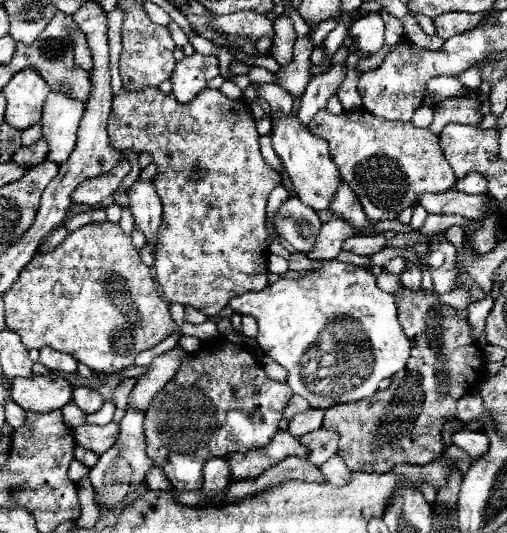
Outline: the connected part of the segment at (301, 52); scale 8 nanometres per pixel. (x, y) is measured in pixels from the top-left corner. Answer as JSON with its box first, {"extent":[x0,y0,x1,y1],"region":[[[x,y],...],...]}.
{"extent":[275,36,313,98],"region":[[[303,36],[295,40],[295,54],[293,54],[293,62],[285,68],[279,68],[279,72],[275,74],[279,80],[279,86],[285,88],[287,92],[291,92],[293,98],[299,98],[305,92],[305,86],[311,78],[311,60],[309,54],[313,50],[311,38]]]}

